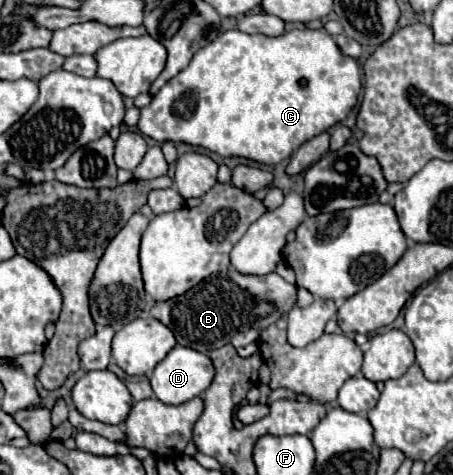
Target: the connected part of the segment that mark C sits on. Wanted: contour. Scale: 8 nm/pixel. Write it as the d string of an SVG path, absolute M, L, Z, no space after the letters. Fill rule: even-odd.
M295 28L295 30L283 32L281 36L261 36L261 34L245 34L245 32L239 32L239 30L227 30L227 32L219 34L217 40L213 40L205 48L197 50L195 56L191 58L189 66L185 70L181 70L175 78L171 78L153 96L153 100L149 102L149 106L145 106L141 110L141 118L139 118L137 130L141 134L151 136L157 142L165 142L165 140L187 142L187 144L203 146L203 148L207 148L211 152L217 152L217 154L221 154L225 158L227 156L241 156L241 158L249 158L249 160L255 160L255 162L261 162L261 164L279 164L285 158L289 158L301 144L305 144L307 140L311 140L313 136L317 136L321 132L327 132L333 124L345 120L347 114L349 114L349 110L357 104L359 90L361 90L361 68L359 68L357 60L351 58L351 56L341 54L339 46L335 44L335 40L325 30L309 30L309 28L299 30L299 28ZM301 78L307 80L307 86L303 90L301 90L301 82L299 82Z

